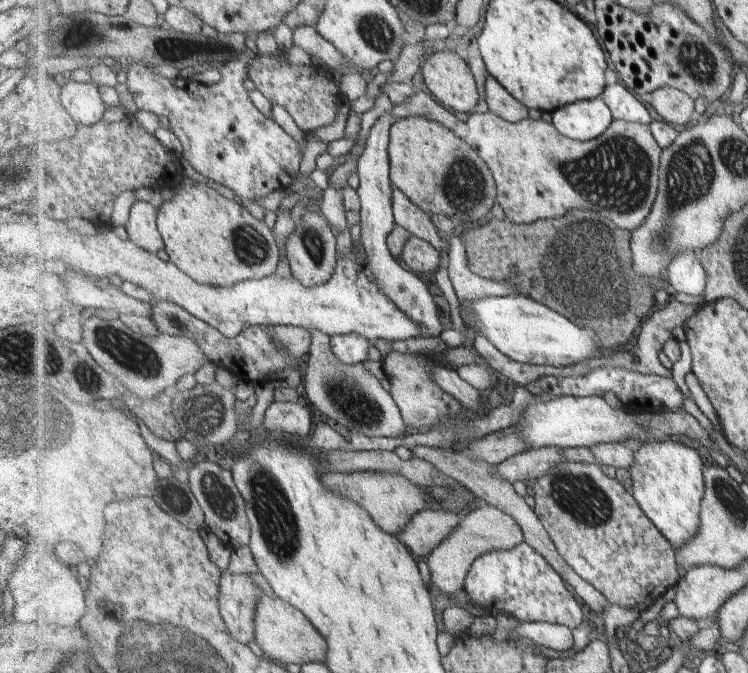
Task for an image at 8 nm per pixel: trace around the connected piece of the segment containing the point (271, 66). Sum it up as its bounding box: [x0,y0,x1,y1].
[250,55,344,134]

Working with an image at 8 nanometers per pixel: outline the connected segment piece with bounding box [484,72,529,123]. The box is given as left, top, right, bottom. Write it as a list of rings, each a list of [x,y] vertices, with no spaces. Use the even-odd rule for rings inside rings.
[[[492,74],[486,75],[484,82],[485,101],[489,111],[507,119],[509,122],[518,123],[529,118],[528,106],[519,102]]]

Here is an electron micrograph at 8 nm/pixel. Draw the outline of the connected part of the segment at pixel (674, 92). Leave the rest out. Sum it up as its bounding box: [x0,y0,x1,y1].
[650,87,696,127]

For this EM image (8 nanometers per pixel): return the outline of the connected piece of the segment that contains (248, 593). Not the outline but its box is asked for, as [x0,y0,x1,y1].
[220,573,263,644]

